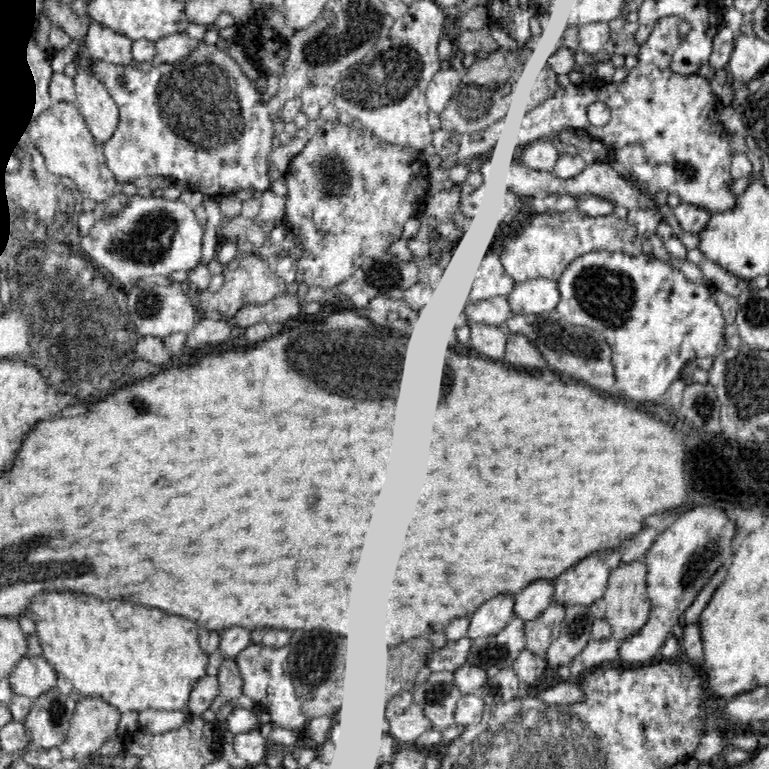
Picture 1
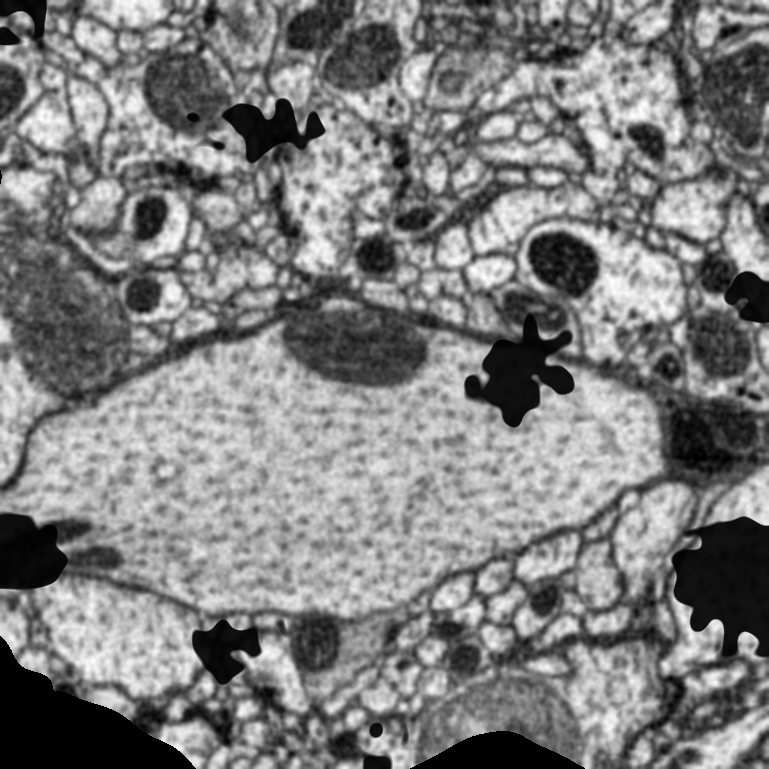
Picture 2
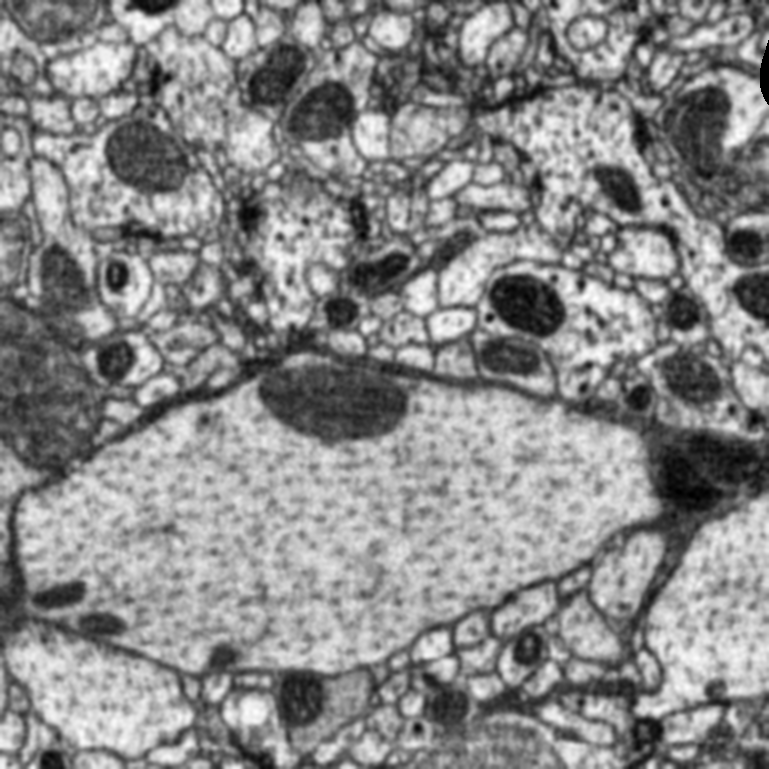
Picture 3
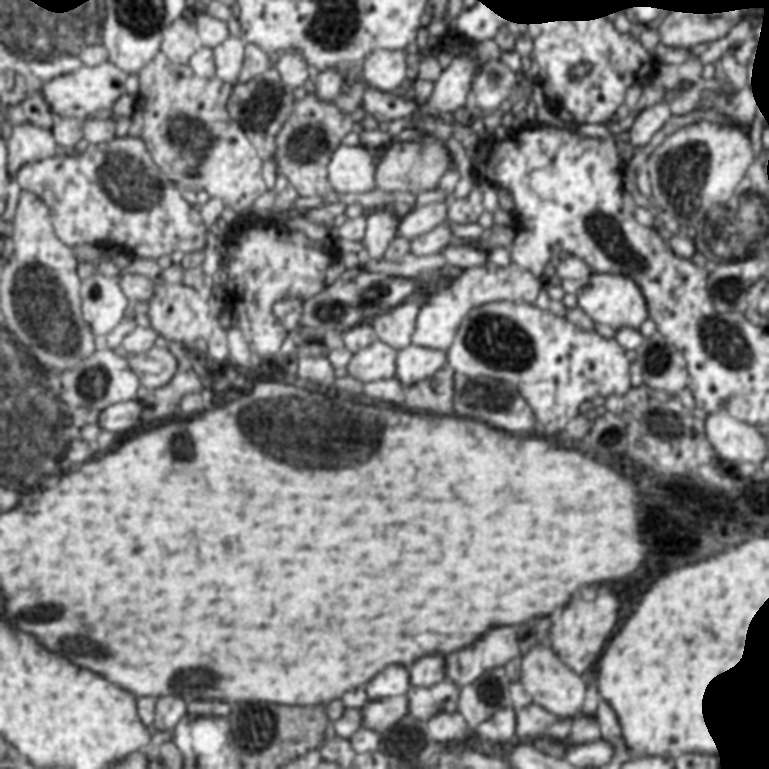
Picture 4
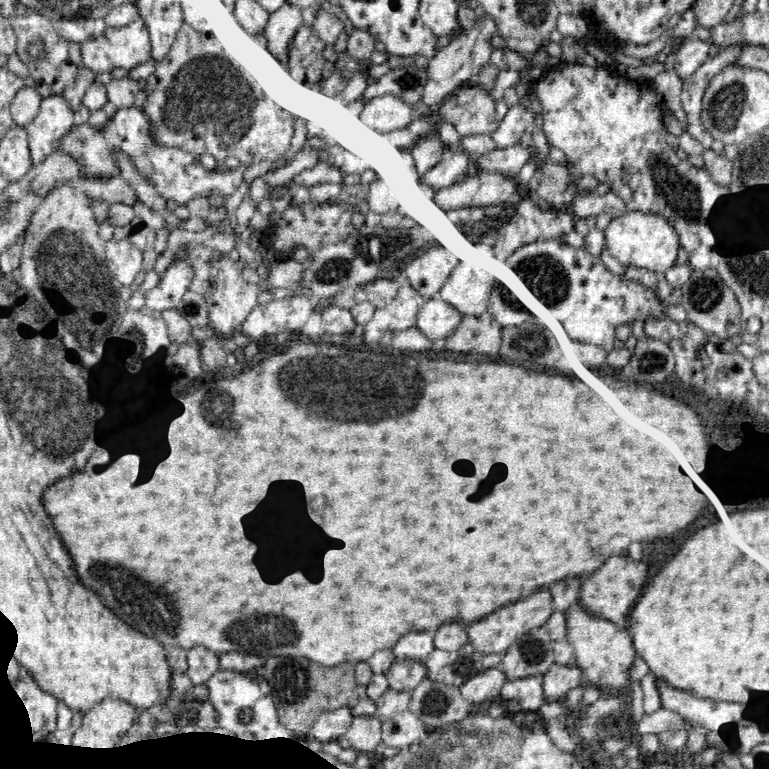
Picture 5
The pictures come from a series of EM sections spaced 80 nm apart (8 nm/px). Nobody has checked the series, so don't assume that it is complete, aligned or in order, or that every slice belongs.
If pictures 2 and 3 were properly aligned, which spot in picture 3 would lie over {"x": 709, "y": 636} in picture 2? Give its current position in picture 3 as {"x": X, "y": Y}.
{"x": 693, "y": 673}

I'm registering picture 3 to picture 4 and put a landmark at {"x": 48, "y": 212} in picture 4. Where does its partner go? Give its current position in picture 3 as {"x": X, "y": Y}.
{"x": 69, "y": 193}

